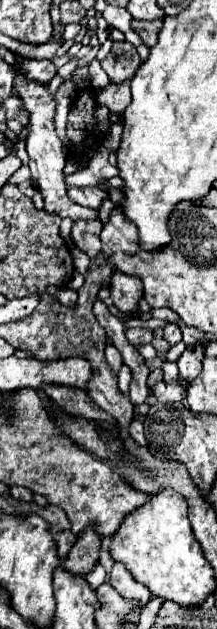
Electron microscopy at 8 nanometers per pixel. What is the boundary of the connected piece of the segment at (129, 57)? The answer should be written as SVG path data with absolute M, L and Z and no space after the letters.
M114 42L110 54L100 62L108 78L116 84L132 78L140 66L140 56L136 48L128 42Z

